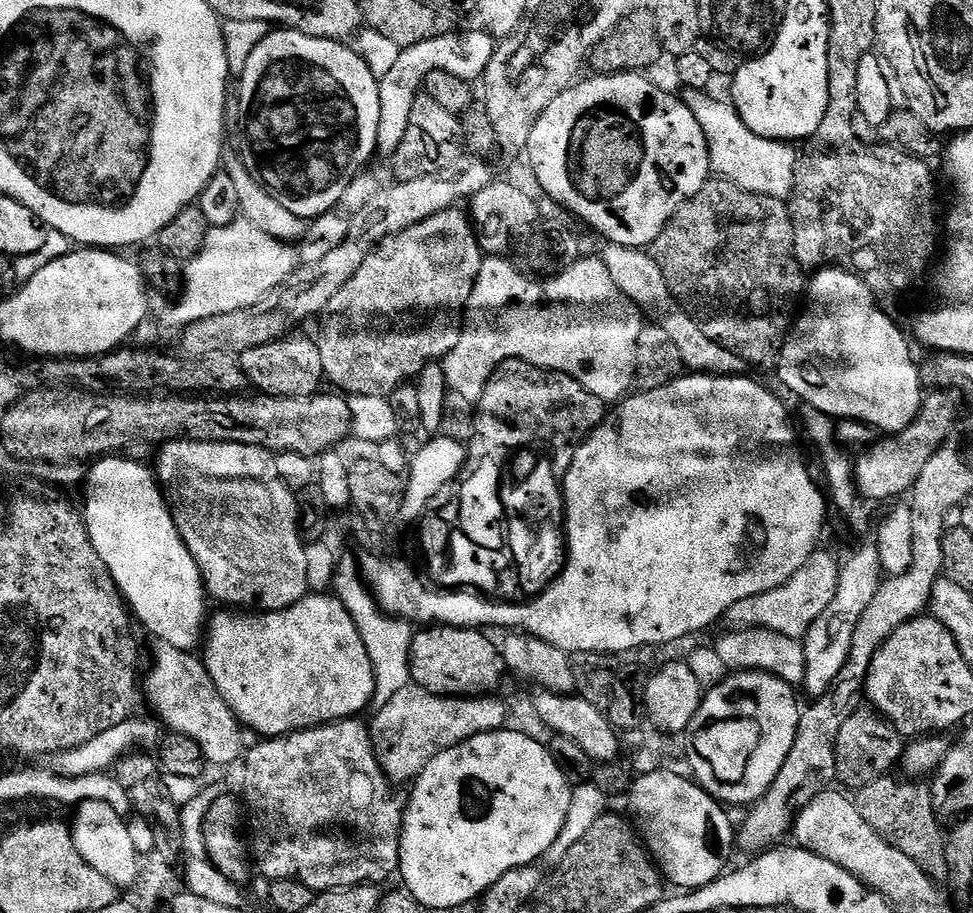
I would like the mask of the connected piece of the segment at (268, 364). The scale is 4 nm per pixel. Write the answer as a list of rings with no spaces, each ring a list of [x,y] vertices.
[[[289,334],[283,340],[239,353],[240,365],[253,389],[265,396],[315,396],[321,391],[320,383],[323,385],[326,377],[319,343],[300,335]]]

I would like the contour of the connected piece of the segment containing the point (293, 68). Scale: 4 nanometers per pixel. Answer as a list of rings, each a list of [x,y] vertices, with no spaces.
[[[272,30],[267,37],[253,44],[252,53],[249,54],[248,61],[244,64],[244,73],[240,76],[240,116],[244,119],[244,140],[249,144],[248,160],[252,163],[250,168],[254,173],[256,180],[258,180],[260,184],[268,190],[269,194],[277,199],[282,206],[286,206],[286,208],[290,210],[291,213],[296,214],[298,218],[307,222],[312,222],[316,217],[326,215],[328,212],[333,211],[333,209],[343,201],[346,190],[350,186],[350,182],[352,182],[357,175],[365,171],[366,166],[364,166],[364,163],[371,158],[372,151],[374,153],[377,151],[378,141],[382,136],[382,133],[380,133],[380,130],[382,130],[382,123],[380,117],[380,86],[378,83],[378,77],[368,69],[366,62],[362,57],[360,57],[360,54],[356,51],[355,47],[349,46],[347,43],[338,40],[323,40],[322,38],[314,38],[313,36],[307,36],[301,32],[294,32],[291,30]]]

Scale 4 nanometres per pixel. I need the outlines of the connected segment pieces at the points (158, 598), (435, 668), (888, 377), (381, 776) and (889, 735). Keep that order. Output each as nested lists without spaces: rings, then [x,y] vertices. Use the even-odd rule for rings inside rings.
[[[109,454],[97,459],[91,465],[92,468],[86,472],[86,484],[88,480],[88,497],[82,503],[82,515],[84,524],[88,527],[90,542],[98,554],[100,561],[104,563],[105,569],[110,577],[111,583],[120,587],[119,595],[126,601],[131,615],[137,621],[144,623],[144,628],[152,636],[157,636],[156,640],[161,644],[169,644],[180,651],[191,653],[199,649],[202,644],[202,637],[206,632],[206,615],[204,616],[204,600],[206,601],[206,589],[204,578],[200,574],[200,567],[197,566],[195,558],[190,554],[190,550],[184,545],[184,540],[180,537],[180,531],[176,528],[176,523],[172,521],[172,510],[168,507],[167,499],[154,475],[153,469],[144,464],[139,464],[136,460],[123,460],[125,457],[120,454]]]
[[[428,626],[425,632],[417,631],[412,637],[412,680],[435,696],[487,696],[495,693],[500,679],[506,676],[501,649],[491,640],[491,635],[475,628],[450,628]]]
[[[835,266],[819,269],[806,288],[808,309],[799,313],[778,357],[780,380],[804,401],[840,420],[860,420],[884,434],[895,434],[916,421],[922,403],[922,372],[912,361],[908,340],[883,312],[872,289],[857,273]]]
[[[349,718],[334,724],[320,724],[316,728],[290,732],[287,736],[261,739],[256,742],[260,744],[247,749],[242,760],[242,800],[246,805],[247,827],[248,824],[252,827],[250,856],[269,881],[297,880],[310,886],[313,892],[323,894],[356,890],[359,884],[380,884],[397,875],[406,800],[388,785],[390,780],[376,756],[369,725],[362,721]],[[352,776],[372,776],[372,800],[352,793]]]
[[[871,706],[857,707],[842,723],[842,728],[834,735],[836,742],[836,780],[844,783],[845,789],[859,790],[878,778],[889,775],[892,767],[899,765],[902,760],[902,737],[875,708]]]

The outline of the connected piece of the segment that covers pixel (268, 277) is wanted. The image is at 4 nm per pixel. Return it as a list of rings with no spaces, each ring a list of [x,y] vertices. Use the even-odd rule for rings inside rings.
[[[237,218],[232,224],[221,228],[209,227],[204,249],[194,259],[187,261],[183,269],[183,292],[168,312],[168,324],[177,330],[189,328],[192,324],[218,314],[230,314],[234,310],[246,310],[254,302],[262,302],[270,290],[274,290],[298,267],[298,252],[291,243],[275,240],[266,231],[260,230],[245,218]]]

